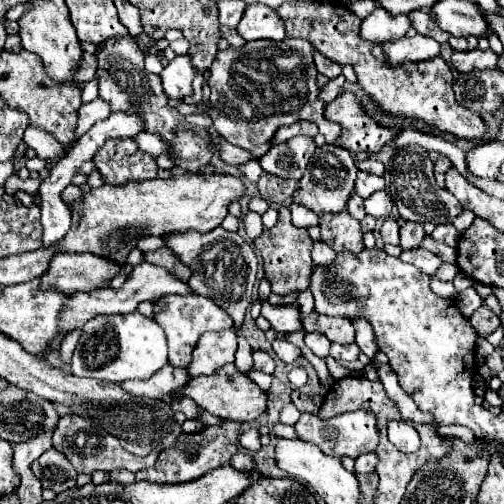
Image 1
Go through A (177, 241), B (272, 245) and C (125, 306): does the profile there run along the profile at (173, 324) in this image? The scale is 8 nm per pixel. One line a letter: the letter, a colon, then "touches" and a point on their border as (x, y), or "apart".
A: touches (216, 305)
B: apart
C: touches (172, 293)

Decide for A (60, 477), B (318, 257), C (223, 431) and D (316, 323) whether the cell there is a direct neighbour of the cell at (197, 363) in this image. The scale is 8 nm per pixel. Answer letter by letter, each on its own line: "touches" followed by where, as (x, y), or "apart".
A: apart
B: apart
C: apart
D: apart

